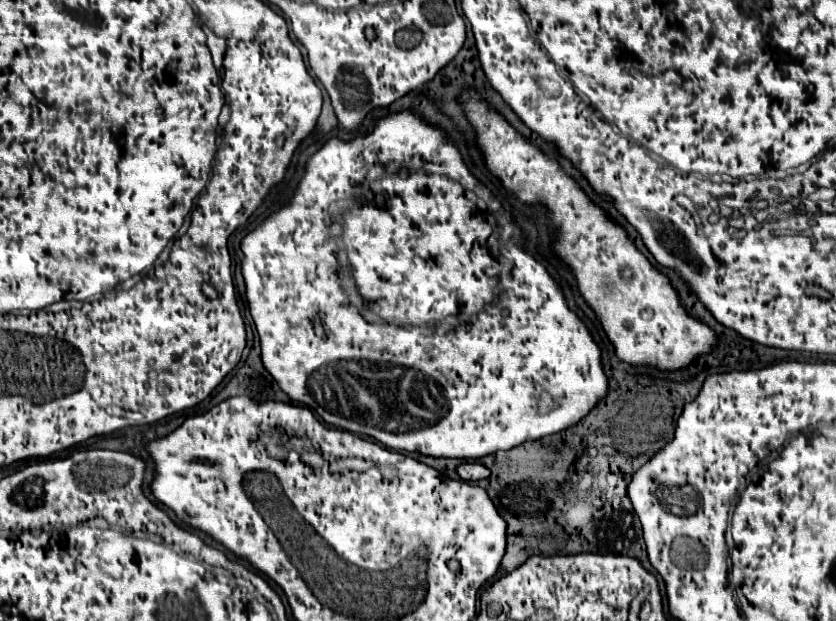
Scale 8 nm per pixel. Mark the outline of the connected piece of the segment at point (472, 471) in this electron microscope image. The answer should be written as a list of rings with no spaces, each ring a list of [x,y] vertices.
[[[462,463],[456,467],[456,471],[464,481],[480,481],[490,477],[490,469],[480,463]]]

